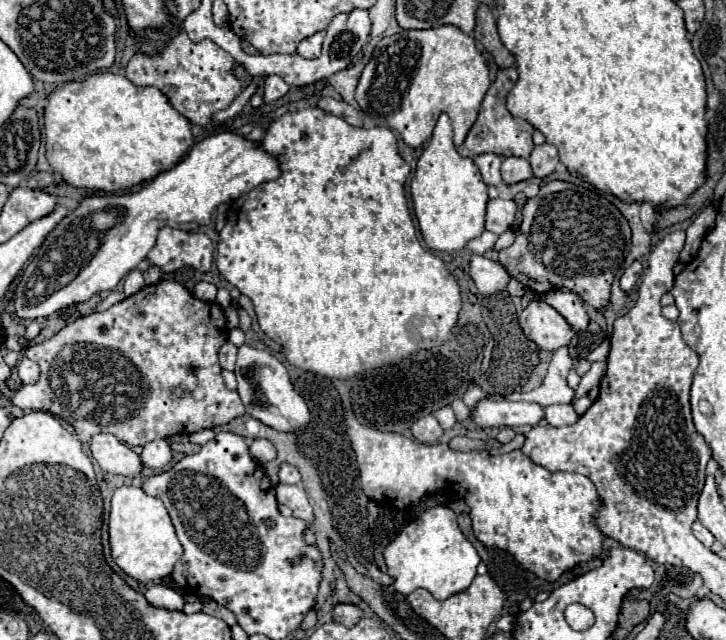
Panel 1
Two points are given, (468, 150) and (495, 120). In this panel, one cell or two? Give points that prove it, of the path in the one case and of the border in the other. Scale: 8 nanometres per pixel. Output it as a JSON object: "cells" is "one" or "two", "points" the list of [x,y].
{"cells":"one","points":[[475,130]]}

